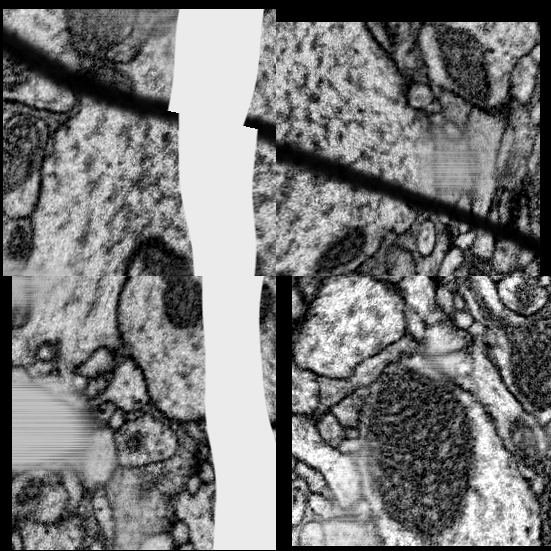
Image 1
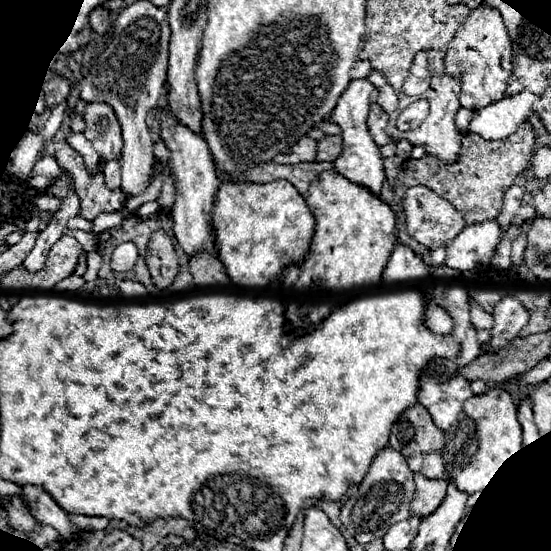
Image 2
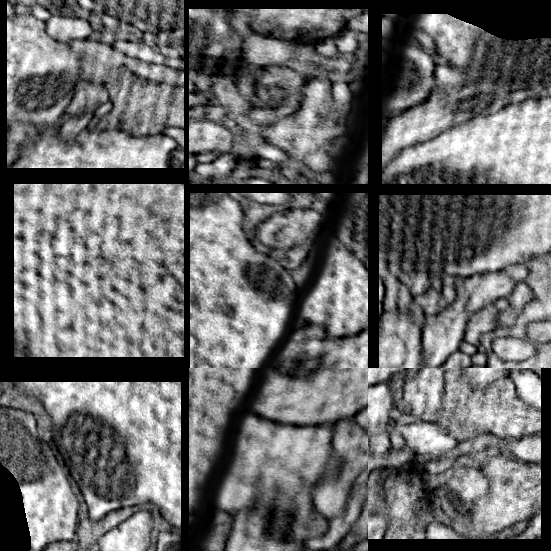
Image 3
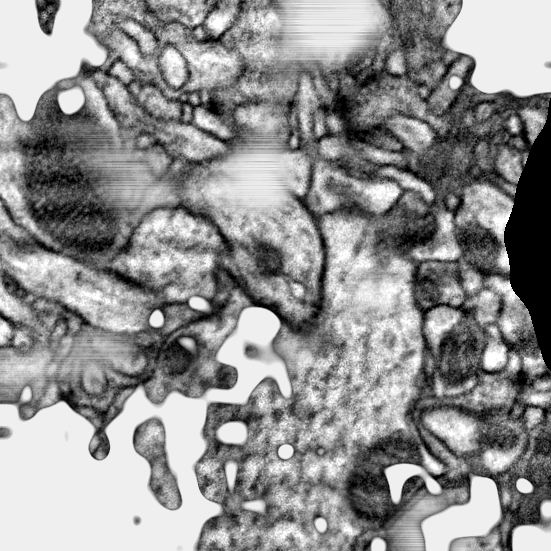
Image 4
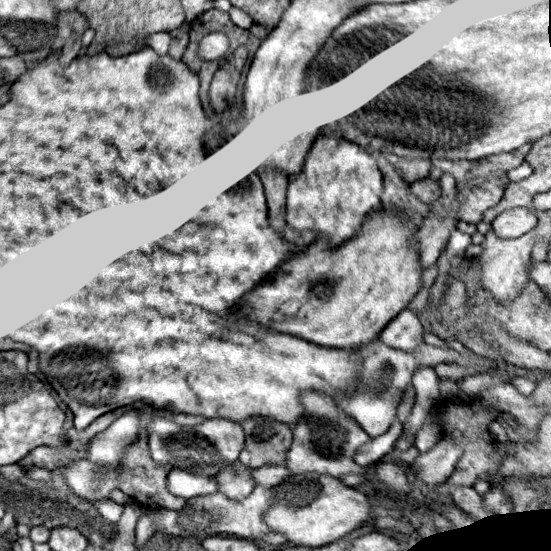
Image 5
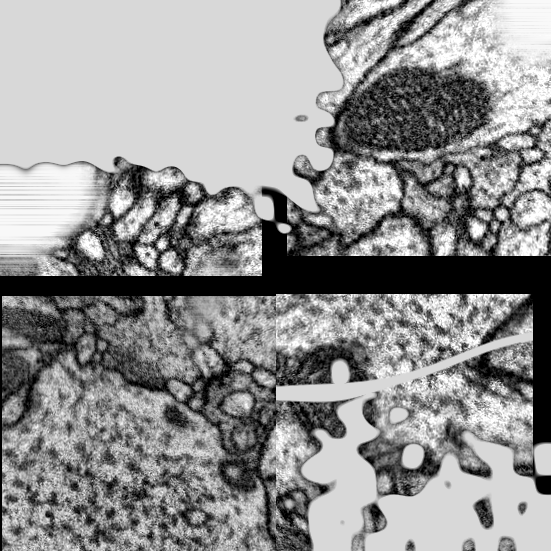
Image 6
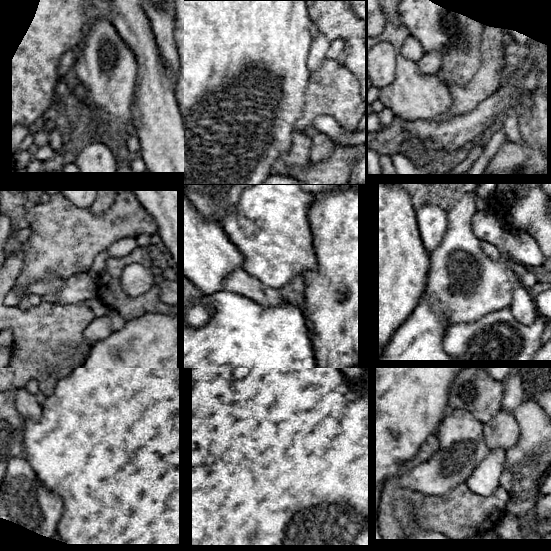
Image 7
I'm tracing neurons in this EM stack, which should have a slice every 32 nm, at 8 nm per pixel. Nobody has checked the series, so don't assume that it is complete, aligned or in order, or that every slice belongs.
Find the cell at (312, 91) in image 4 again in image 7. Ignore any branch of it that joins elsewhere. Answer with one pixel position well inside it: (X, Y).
(464, 283)

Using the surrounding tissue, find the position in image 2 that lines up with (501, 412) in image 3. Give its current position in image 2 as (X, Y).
(494, 164)

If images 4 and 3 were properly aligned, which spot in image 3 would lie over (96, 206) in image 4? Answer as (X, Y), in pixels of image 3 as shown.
(395, 235)

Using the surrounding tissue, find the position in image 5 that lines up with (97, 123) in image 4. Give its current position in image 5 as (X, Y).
(477, 142)

